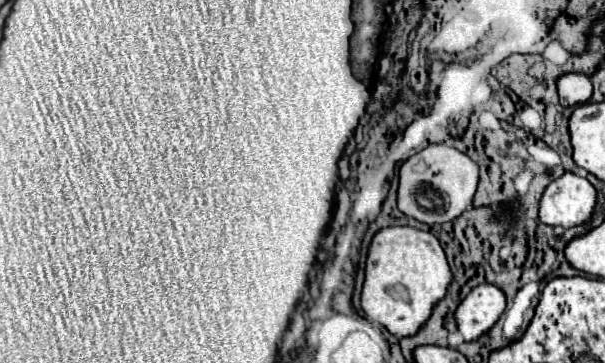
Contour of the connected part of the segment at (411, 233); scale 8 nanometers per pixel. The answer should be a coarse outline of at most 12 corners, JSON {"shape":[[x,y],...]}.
{"shape":[[383,228],[361,306],[415,336],[451,280],[431,232]]}

